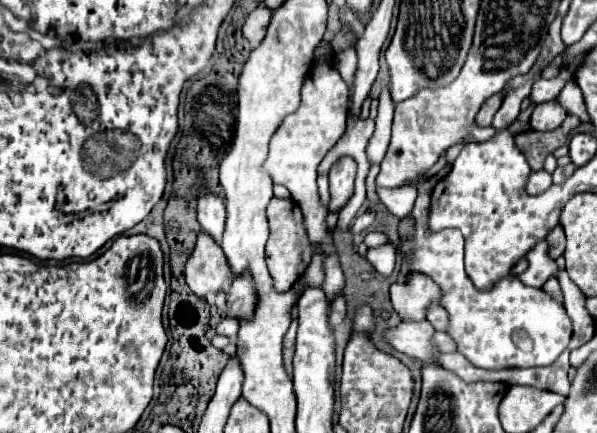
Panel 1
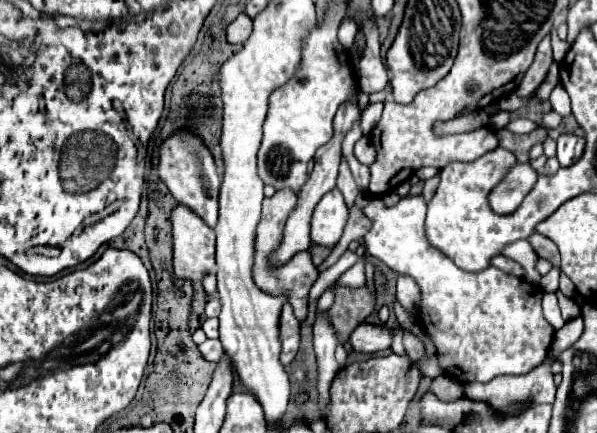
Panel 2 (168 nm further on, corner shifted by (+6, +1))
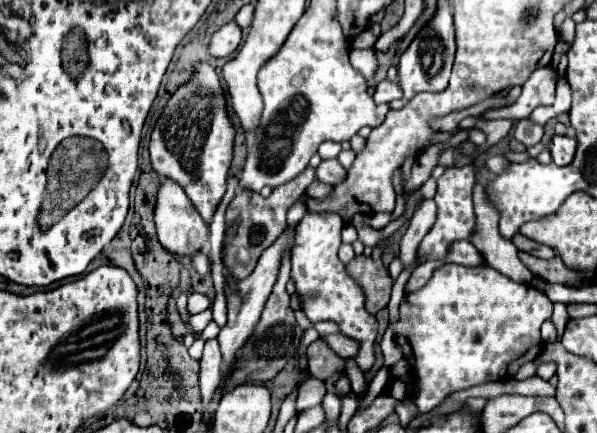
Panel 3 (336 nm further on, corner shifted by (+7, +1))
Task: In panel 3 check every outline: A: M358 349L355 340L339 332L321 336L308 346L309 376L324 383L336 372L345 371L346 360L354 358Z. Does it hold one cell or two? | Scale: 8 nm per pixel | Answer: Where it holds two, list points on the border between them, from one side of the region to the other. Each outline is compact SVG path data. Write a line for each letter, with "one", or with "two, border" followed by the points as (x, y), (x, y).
A: two, border (320, 339), (336, 355), (345, 360)

